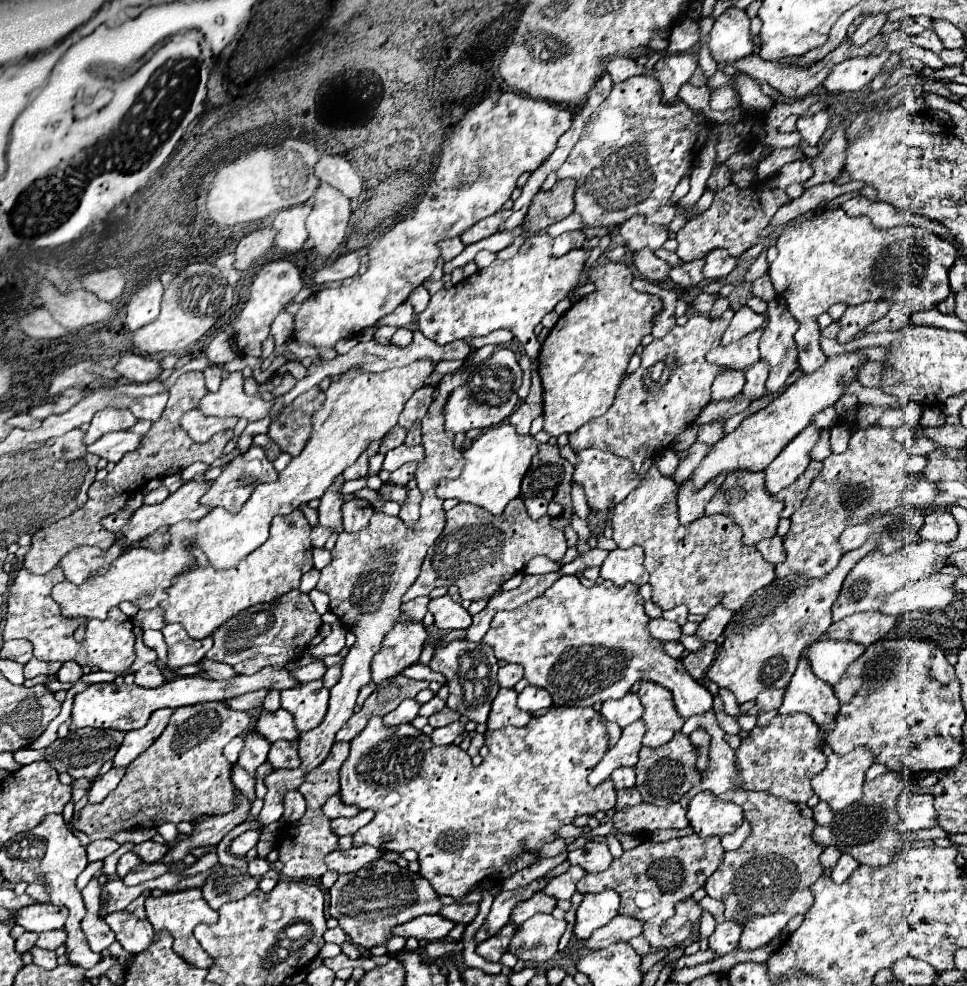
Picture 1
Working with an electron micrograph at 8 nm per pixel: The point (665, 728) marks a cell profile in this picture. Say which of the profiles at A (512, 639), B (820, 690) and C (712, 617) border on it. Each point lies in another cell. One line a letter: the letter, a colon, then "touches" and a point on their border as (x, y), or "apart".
A: touches (668, 691)
B: apart
C: apart

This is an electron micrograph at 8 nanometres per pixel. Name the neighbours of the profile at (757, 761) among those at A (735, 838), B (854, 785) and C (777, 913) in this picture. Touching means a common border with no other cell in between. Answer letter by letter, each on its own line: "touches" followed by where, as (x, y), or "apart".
A: apart
B: touches (817, 773)
C: touches (772, 794)

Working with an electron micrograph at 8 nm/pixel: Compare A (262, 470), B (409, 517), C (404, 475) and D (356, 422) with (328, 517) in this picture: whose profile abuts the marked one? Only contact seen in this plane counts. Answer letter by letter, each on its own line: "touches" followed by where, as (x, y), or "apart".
A: apart
B: apart
C: apart
D: touches (330, 486)

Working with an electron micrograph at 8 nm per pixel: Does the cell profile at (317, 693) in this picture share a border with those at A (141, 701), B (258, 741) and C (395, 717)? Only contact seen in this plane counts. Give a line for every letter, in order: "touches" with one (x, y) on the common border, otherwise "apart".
A: touches (291, 687)
B: apart
C: apart

